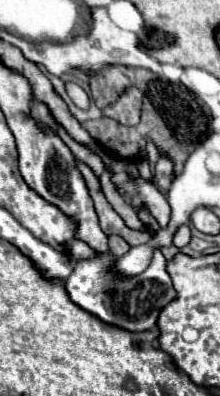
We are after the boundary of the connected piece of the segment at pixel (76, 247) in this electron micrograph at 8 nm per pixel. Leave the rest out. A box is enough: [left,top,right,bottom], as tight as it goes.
[68,240,98,260]

